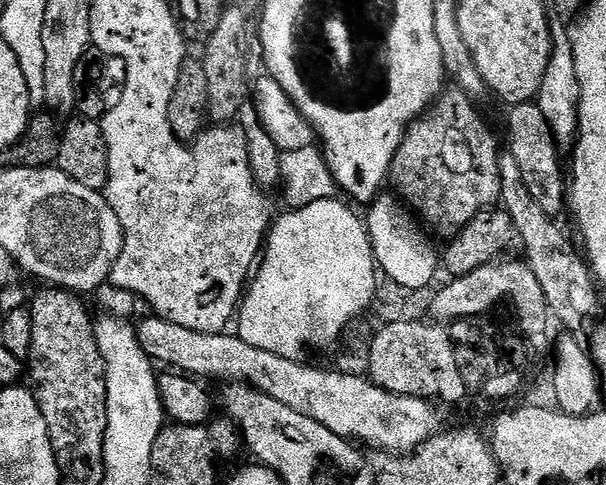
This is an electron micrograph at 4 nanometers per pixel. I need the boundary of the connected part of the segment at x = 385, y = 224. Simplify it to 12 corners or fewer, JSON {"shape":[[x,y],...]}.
{"shape":[[377,195],[366,227],[378,268],[427,289],[438,252],[395,195]]}

